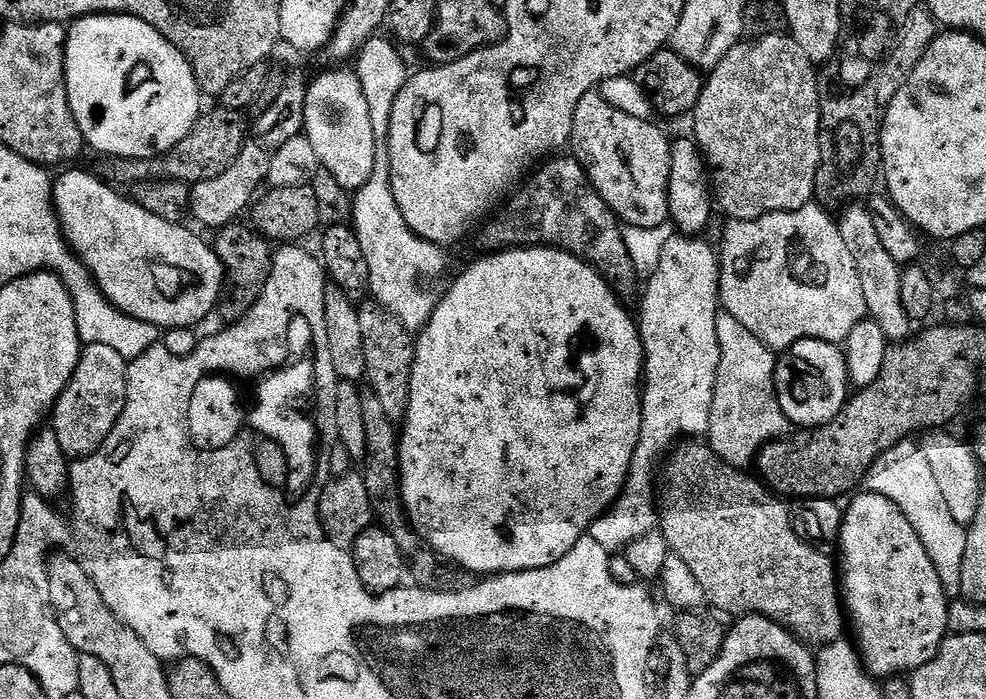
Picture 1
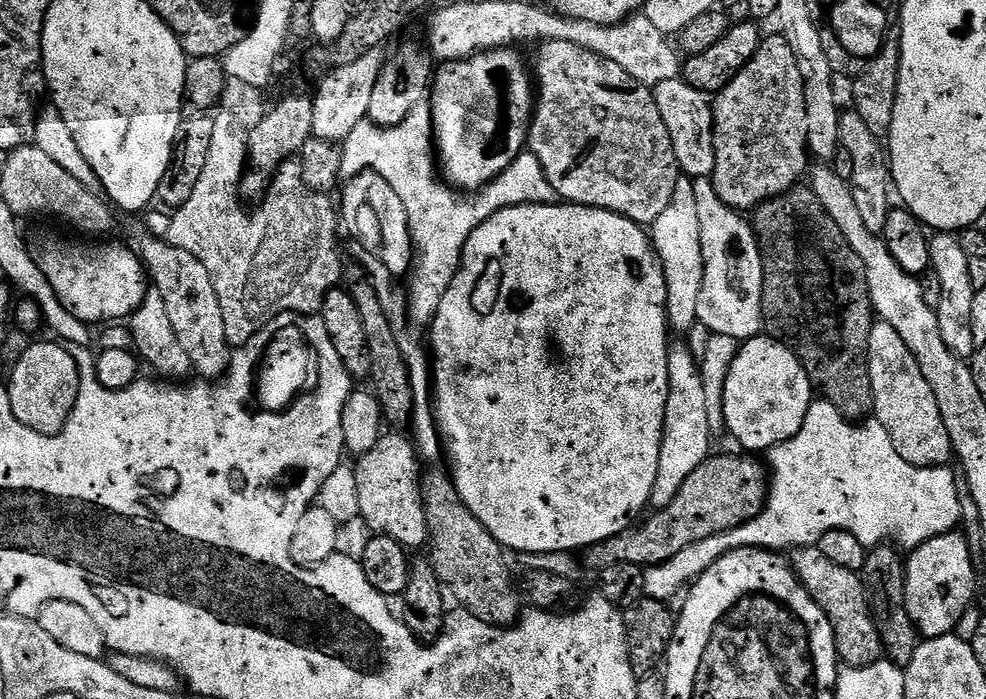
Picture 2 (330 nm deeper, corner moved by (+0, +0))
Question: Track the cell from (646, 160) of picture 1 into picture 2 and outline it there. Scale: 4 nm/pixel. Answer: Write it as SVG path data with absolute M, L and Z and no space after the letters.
M549 40L539 45L540 53L536 56L536 68L534 64L534 80L538 85L538 91L534 96L534 111L532 113L532 125L528 127L527 147L536 155L538 162L542 162L542 170L546 170L546 178L550 178L550 186L554 186L557 197L561 201L570 204L581 204L591 208L610 210L619 216L630 218L641 226L650 226L670 206L670 198L674 198L674 186L682 178L678 162L674 158L674 146L670 142L670 130L666 130L666 122L662 122L662 114L658 110L656 93L642 82L637 82L622 70L615 62L606 62L598 54L590 50L582 50L582 46L574 46L574 42L554 42Z

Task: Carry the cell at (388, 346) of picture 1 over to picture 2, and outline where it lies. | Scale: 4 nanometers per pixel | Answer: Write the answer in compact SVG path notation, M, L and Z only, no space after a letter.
M429 467L420 477L420 493L428 523L427 547L432 548L430 562L444 585L447 595L457 600L463 611L474 614L495 628L511 628L522 615L520 592L512 581L512 572L504 561L505 549L492 537L490 530L470 514L458 494L451 475Z

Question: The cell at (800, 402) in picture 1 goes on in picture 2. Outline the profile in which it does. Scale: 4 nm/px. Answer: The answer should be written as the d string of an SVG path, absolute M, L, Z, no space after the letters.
M761 334L741 343L740 352L734 358L734 366L730 366L730 374L726 374L724 427L727 435L732 435L744 447L741 449L745 453L764 454L774 446L794 438L794 434L802 430L802 422L806 422L806 414L813 399L812 383L800 359L782 342L767 334Z

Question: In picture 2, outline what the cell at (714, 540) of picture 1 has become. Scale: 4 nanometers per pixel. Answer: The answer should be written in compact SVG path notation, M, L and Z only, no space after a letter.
M819 546L795 549L791 553L790 563L798 579L806 586L810 598L822 606L834 630L839 663L845 668L865 668L882 659L884 647L874 626L874 618L868 608L868 599L859 575L842 566L834 566L834 562L822 554Z

